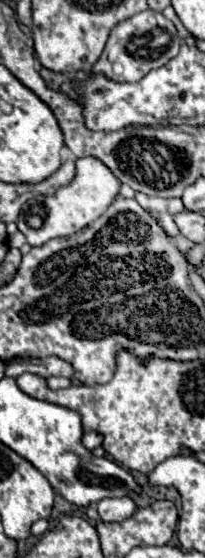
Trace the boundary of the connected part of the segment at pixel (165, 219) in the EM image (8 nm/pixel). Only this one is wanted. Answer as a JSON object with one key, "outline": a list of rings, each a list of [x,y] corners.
{"outline":[[[136,193],[136,201],[158,221],[158,225],[170,237],[180,235],[178,227],[174,225],[174,215],[184,211],[184,205],[180,199],[162,199],[162,197],[148,197],[144,193]]]}

